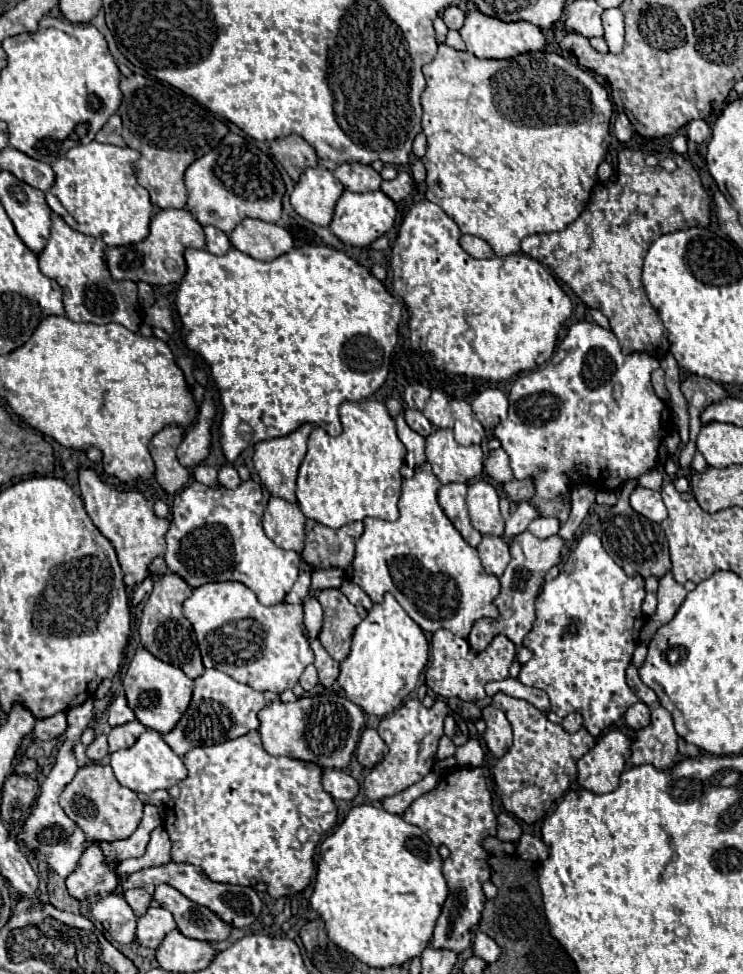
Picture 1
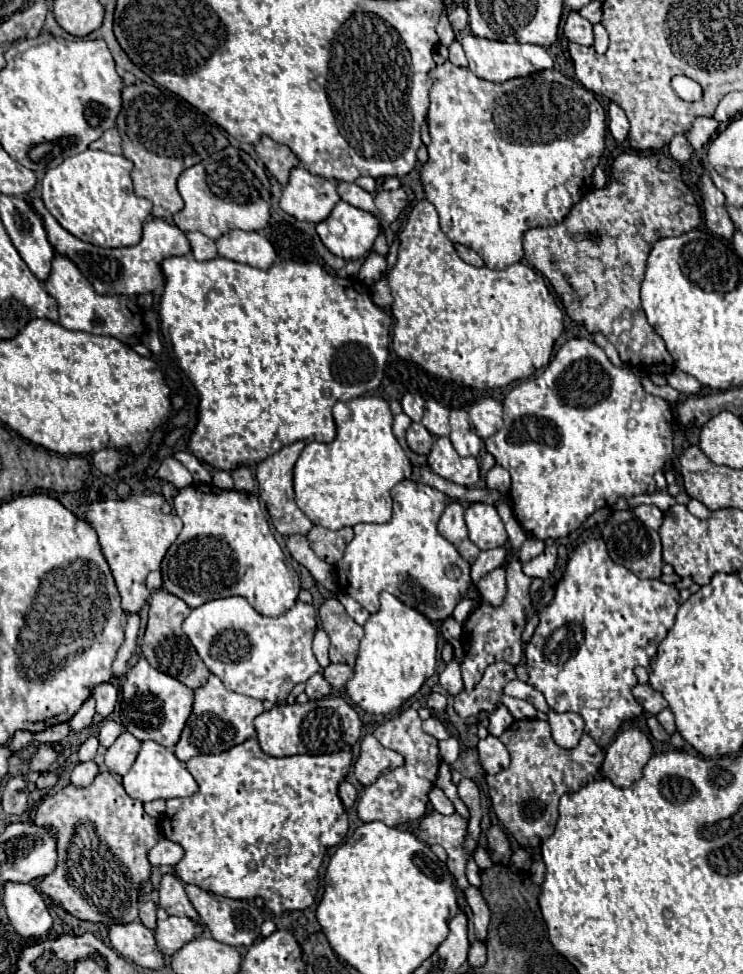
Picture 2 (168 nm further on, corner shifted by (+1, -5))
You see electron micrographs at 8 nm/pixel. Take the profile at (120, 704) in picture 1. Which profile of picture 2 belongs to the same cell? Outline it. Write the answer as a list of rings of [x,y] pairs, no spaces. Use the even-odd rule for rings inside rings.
[[[107,719],[107,721],[103,723],[101,731],[99,731],[99,743],[101,743],[103,747],[111,747],[113,741],[121,735],[121,731],[123,731],[123,725],[121,725],[121,723],[117,723],[117,721],[113,721],[113,719]]]

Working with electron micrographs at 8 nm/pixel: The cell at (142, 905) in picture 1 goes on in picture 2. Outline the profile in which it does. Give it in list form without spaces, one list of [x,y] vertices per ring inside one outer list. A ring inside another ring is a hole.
[[[145,901],[145,903],[141,903],[141,907],[139,907],[139,921],[141,921],[145,927],[149,927],[149,929],[155,929],[155,925],[157,925],[157,915],[155,915],[155,911],[157,911],[157,905],[155,905],[153,901]]]

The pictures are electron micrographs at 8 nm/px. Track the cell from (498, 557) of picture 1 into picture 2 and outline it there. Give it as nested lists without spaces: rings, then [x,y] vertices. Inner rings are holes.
[[[497,567],[489,575],[485,575],[479,581],[477,589],[479,589],[483,603],[499,607],[505,599],[505,571],[503,571],[503,567]]]

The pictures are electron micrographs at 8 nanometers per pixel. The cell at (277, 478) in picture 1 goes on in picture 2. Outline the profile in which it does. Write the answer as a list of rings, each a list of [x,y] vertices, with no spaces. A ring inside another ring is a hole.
[[[297,441],[297,443],[291,443],[287,447],[283,447],[281,451],[277,451],[275,455],[267,457],[265,461],[261,461],[257,465],[257,481],[259,481],[259,497],[261,501],[267,505],[267,511],[269,511],[269,517],[271,517],[271,523],[273,527],[277,529],[277,533],[281,533],[283,537],[289,537],[289,535],[307,535],[313,527],[313,523],[305,517],[305,513],[295,505],[295,495],[293,495],[293,467],[295,467],[295,461],[299,459],[301,451],[303,451],[305,443],[303,441]]]

